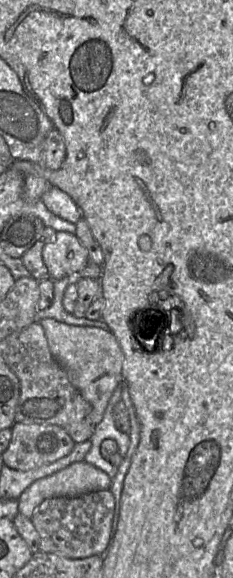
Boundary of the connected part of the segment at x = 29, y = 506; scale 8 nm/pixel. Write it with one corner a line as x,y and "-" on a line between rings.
85,461
75,462
26,488
18,499
18,511
31,519
35,509
46,499
105,490
111,483
112,479
101,469

